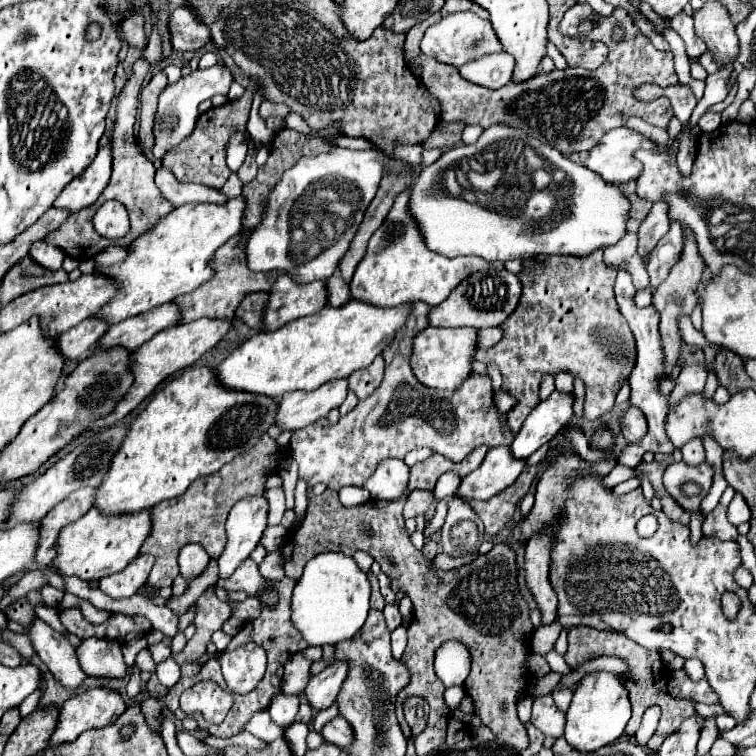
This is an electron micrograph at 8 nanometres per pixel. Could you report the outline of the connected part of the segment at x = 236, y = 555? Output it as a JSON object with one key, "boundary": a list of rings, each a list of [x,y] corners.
{"boundary":[[[245,496],[233,506],[227,518],[227,548],[219,558],[223,578],[229,578],[233,570],[251,554],[259,544],[263,530],[267,528],[269,504],[263,496]]]}

